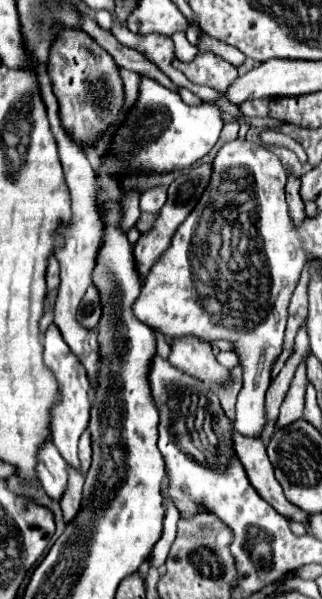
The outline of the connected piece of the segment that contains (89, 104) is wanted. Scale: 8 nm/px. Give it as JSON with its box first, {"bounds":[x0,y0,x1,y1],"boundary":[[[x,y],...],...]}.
{"bounds":[48,26,124,146],"boundary":[[[64,26],[58,28],[48,56],[48,76],[60,104],[62,126],[82,146],[92,144],[108,124],[120,120],[124,92],[118,66],[86,32]]]}

